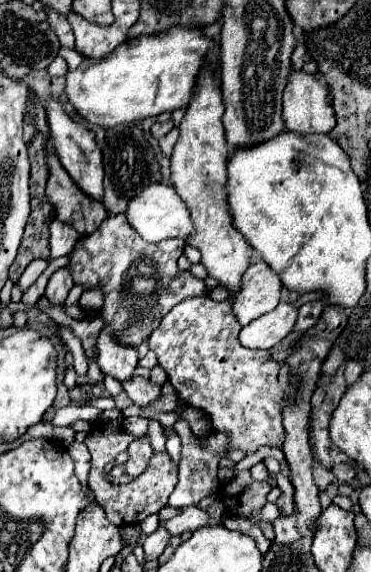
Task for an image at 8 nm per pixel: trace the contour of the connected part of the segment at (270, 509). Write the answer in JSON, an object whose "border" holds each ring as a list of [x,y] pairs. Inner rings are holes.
{"border":[[[266,503],[264,505],[264,509],[260,509],[256,515],[250,515],[250,523],[254,523],[254,525],[260,525],[260,521],[270,521],[270,523],[274,523],[276,519],[278,519],[278,507],[276,507],[276,503]]]}

